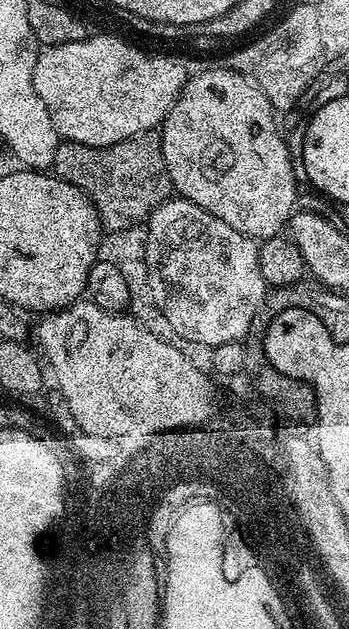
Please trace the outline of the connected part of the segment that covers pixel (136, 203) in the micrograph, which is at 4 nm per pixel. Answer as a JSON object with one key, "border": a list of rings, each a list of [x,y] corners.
{"border":[[[159,132],[140,133],[110,147],[90,147],[61,140],[52,163],[53,174],[78,187],[94,203],[100,220],[120,228],[139,220],[153,206],[167,201],[173,192],[172,180],[162,159]]]}

